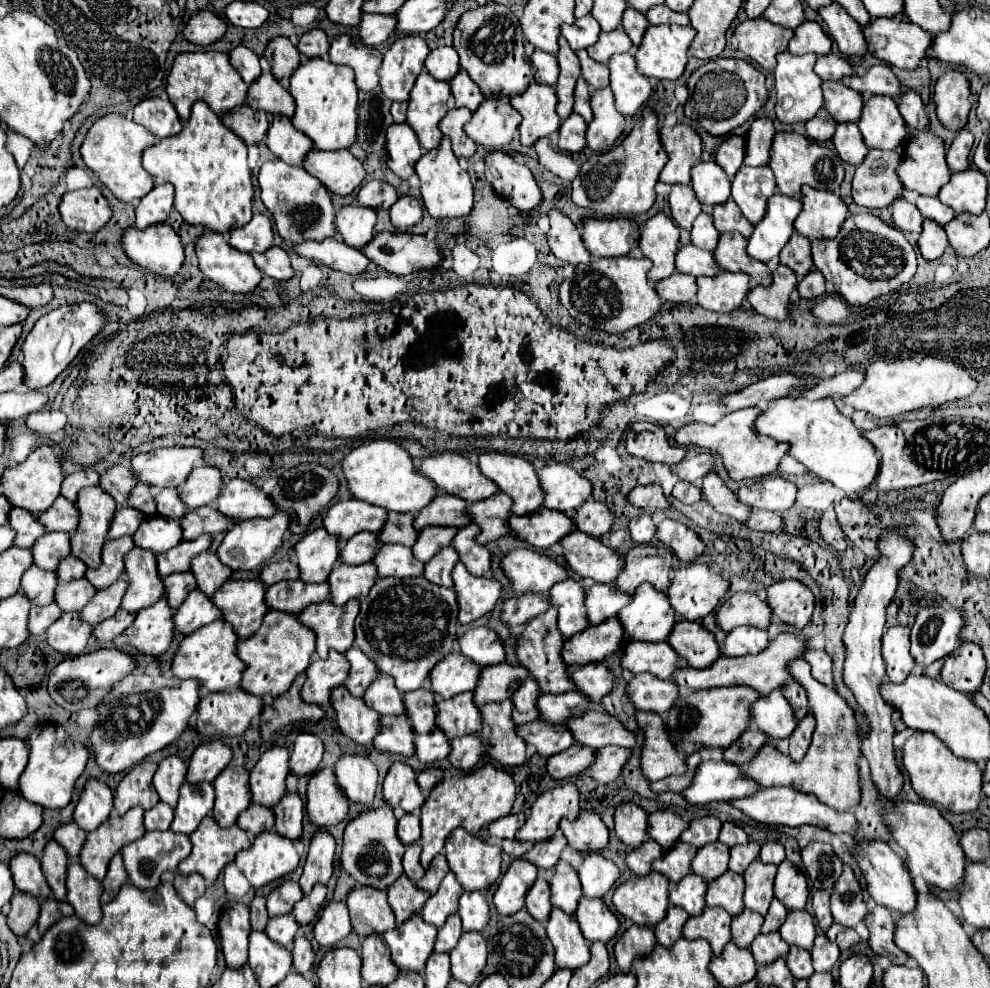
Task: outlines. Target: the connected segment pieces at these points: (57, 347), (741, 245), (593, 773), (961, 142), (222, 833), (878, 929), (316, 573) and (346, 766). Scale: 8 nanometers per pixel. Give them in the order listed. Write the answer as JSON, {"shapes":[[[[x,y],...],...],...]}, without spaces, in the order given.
{"shapes":[[[[79,303],[79,305],[65,305],[45,313],[25,337],[21,351],[23,351],[23,381],[29,389],[41,389],[53,383],[53,379],[75,359],[75,355],[95,337],[101,327],[105,325],[103,311],[93,303]]],[[[721,233],[715,249],[717,263],[731,273],[747,273],[757,285],[771,285],[773,277],[765,263],[759,263],[747,255],[747,239],[741,233]]],[[[601,747],[595,751],[595,761],[585,769],[585,773],[599,783],[613,783],[629,759],[629,749],[619,747]]],[[[965,127],[955,135],[955,141],[951,143],[951,147],[947,149],[947,165],[951,167],[953,173],[957,171],[965,171],[971,167],[969,163],[969,153],[973,147],[973,135],[971,131]]],[[[205,817],[189,839],[193,843],[193,851],[179,863],[179,873],[199,873],[211,883],[225,869],[225,865],[235,859],[239,851],[251,847],[249,837],[243,829],[239,829],[237,825],[233,825],[231,829],[219,829],[213,817]]],[[[877,905],[869,915],[865,917],[865,925],[871,933],[871,949],[875,955],[885,955],[891,959],[893,965],[903,965],[907,961],[907,955],[893,943],[895,923],[893,913],[887,907]]],[[[315,529],[295,543],[299,579],[305,583],[323,583],[331,567],[339,559],[339,541],[325,533],[325,529]]],[[[343,755],[335,765],[335,777],[349,801],[369,805],[375,799],[377,769],[361,755]]]]}

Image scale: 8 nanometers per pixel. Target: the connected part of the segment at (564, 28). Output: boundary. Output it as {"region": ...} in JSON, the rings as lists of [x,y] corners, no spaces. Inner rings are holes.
{"region":[[[591,15],[577,19],[573,25],[561,25],[561,35],[569,41],[573,51],[587,49],[587,47],[595,45],[599,33],[601,33],[599,23]]]}

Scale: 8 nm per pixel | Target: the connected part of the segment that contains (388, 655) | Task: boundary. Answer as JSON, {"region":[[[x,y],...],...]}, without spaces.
{"region":[[[425,577],[377,579],[369,595],[361,599],[361,611],[355,619],[355,645],[375,663],[381,675],[391,675],[395,679],[395,687],[401,693],[415,691],[427,683],[427,673],[431,671],[431,665],[437,665],[445,655],[451,653],[455,637],[457,637],[455,591],[431,585]]]}

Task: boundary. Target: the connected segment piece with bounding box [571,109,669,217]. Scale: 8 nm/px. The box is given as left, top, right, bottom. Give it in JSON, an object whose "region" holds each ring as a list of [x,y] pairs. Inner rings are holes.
{"region":[[[643,109],[641,121],[631,129],[621,145],[583,163],[573,181],[571,199],[575,205],[601,211],[605,217],[631,217],[647,213],[655,203],[655,183],[667,159],[669,157],[659,141],[657,117],[651,109]]]}

